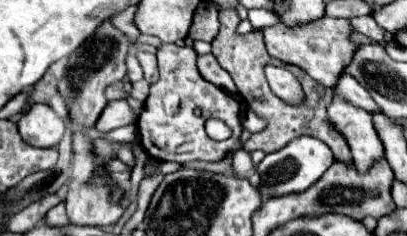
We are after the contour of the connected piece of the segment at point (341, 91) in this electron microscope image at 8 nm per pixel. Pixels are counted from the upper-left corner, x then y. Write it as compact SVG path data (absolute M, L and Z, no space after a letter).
M344 72L344 76L338 78L338 84L334 86L334 94L342 96L342 100L346 100L348 104L364 108L368 112L376 112L378 110L376 102L370 98L370 94L346 72Z

